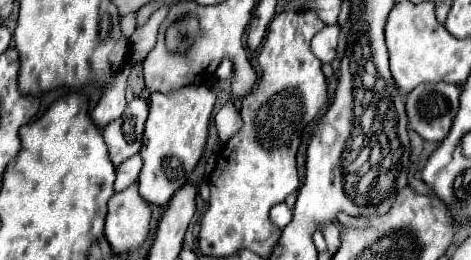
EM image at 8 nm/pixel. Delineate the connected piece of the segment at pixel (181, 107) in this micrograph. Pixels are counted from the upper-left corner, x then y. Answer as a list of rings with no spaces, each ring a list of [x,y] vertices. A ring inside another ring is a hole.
[[[190,84],[168,94],[154,92],[150,96],[150,114],[146,120],[144,146],[140,150],[144,166],[138,178],[140,196],[158,206],[166,206],[174,192],[188,182],[194,166],[198,164],[208,136],[208,124],[216,94],[206,84]]]

